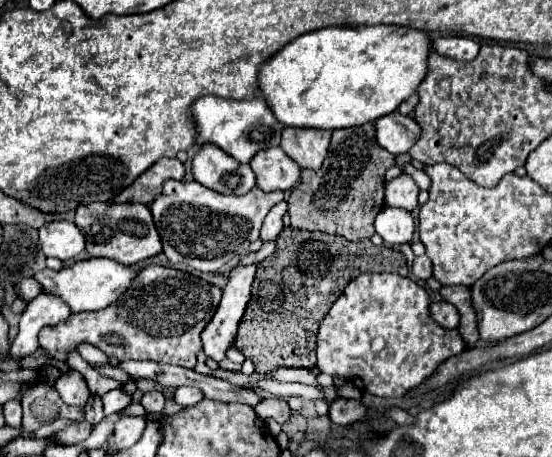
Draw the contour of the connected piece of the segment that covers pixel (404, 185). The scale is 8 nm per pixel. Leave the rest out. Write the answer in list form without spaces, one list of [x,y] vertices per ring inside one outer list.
[[[400,174],[398,178],[386,182],[384,202],[386,206],[414,210],[418,206],[418,194],[420,194],[418,184],[408,174]]]

